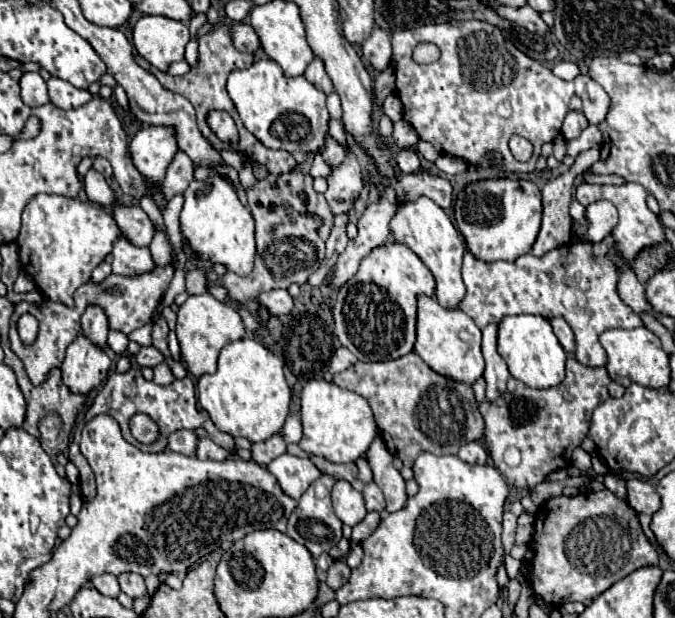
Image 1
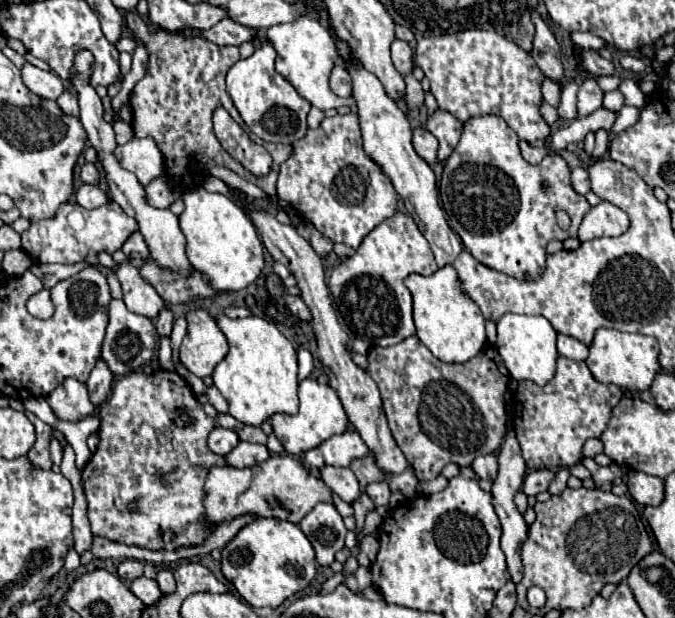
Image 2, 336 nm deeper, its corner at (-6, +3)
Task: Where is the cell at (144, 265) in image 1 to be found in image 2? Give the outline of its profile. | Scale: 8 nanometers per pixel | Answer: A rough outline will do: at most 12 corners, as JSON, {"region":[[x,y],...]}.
{"region":[[119,264],[123,302],[153,320],[165,302],[139,276],[137,266]]}

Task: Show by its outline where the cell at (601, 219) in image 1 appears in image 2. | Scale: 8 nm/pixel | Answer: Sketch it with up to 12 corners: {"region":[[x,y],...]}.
{"region":[[611,202],[591,208],[579,240],[621,236],[627,214]]}

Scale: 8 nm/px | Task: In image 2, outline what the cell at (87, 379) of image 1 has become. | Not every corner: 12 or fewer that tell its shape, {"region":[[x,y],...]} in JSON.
{"region":[[67,378],[45,400],[59,420],[95,414],[87,386]]}

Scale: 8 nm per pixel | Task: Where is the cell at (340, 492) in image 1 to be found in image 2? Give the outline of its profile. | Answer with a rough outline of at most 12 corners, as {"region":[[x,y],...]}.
{"region":[[323,466],[323,482],[345,502],[361,490],[355,474],[341,466]]}

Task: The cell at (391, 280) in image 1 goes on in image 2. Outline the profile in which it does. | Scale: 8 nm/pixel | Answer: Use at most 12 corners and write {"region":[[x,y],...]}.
{"region":[[395,212],[333,268],[329,290],[369,346],[415,334],[409,274],[437,270]]}

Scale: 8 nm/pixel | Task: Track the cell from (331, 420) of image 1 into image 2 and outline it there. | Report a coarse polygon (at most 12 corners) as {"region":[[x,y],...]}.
{"region":[[299,384],[299,412],[275,414],[273,434],[291,456],[347,430],[329,384]]}

